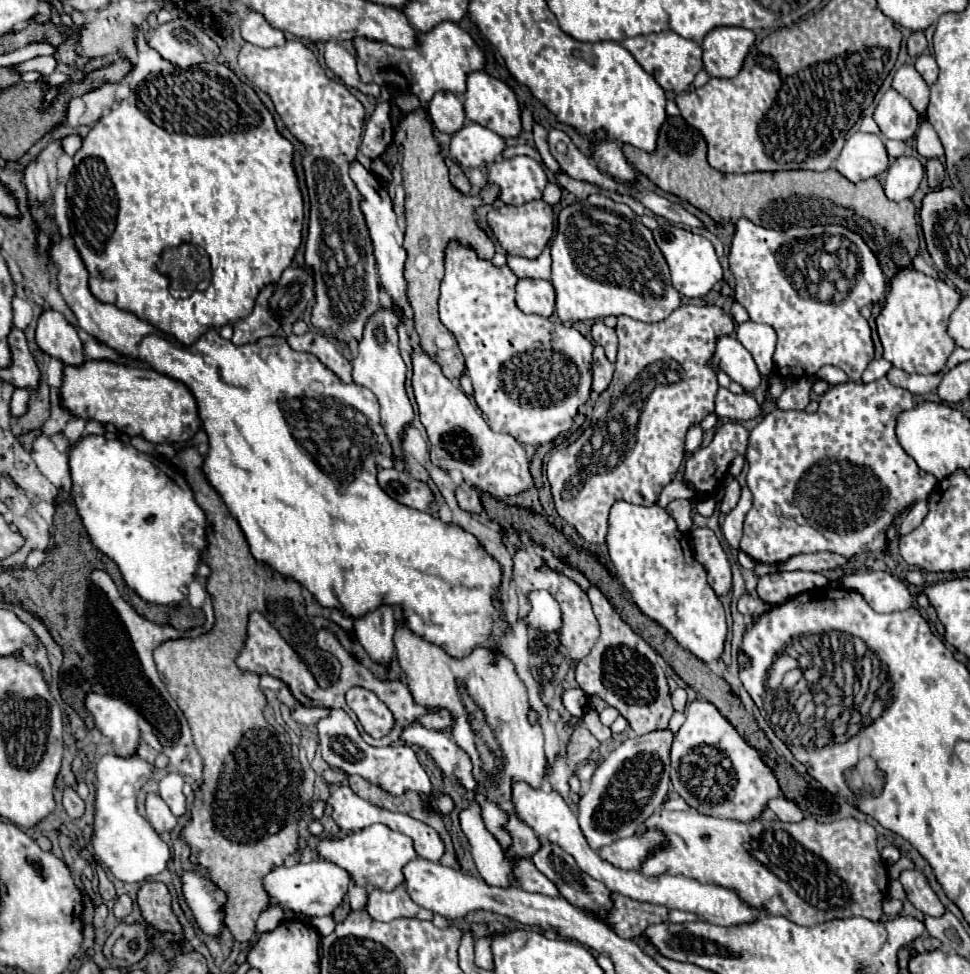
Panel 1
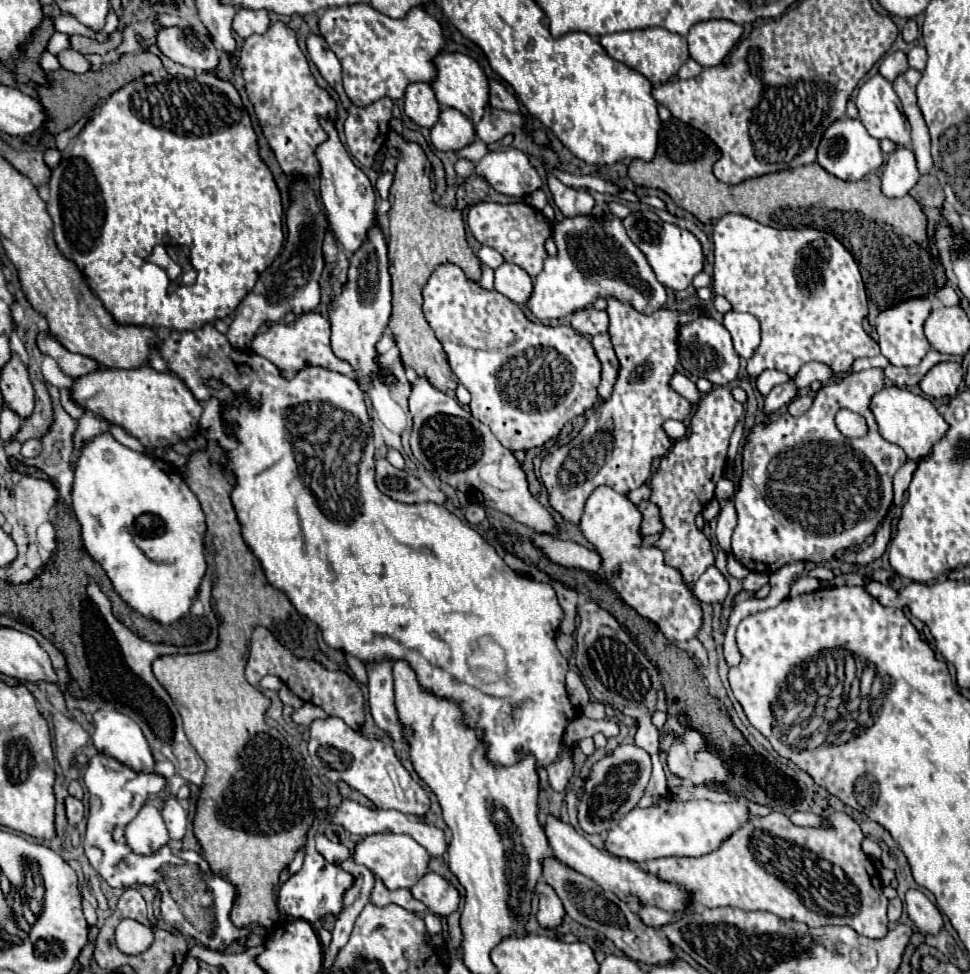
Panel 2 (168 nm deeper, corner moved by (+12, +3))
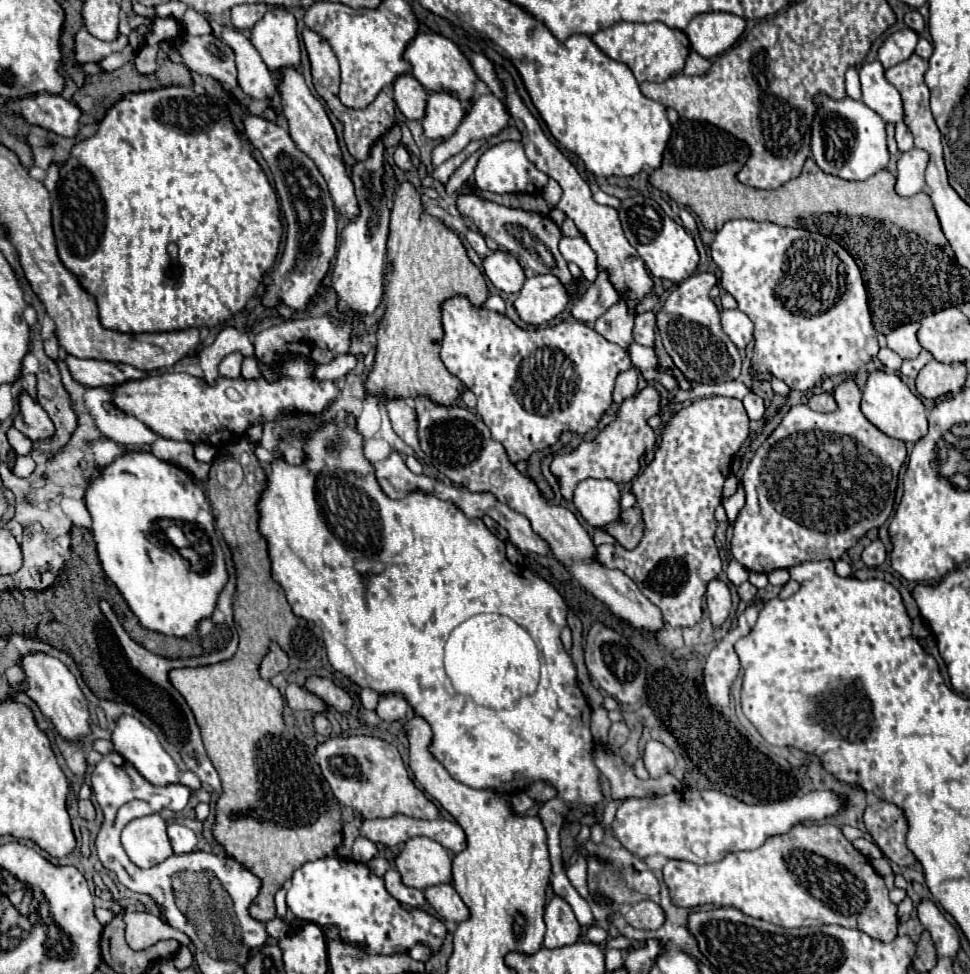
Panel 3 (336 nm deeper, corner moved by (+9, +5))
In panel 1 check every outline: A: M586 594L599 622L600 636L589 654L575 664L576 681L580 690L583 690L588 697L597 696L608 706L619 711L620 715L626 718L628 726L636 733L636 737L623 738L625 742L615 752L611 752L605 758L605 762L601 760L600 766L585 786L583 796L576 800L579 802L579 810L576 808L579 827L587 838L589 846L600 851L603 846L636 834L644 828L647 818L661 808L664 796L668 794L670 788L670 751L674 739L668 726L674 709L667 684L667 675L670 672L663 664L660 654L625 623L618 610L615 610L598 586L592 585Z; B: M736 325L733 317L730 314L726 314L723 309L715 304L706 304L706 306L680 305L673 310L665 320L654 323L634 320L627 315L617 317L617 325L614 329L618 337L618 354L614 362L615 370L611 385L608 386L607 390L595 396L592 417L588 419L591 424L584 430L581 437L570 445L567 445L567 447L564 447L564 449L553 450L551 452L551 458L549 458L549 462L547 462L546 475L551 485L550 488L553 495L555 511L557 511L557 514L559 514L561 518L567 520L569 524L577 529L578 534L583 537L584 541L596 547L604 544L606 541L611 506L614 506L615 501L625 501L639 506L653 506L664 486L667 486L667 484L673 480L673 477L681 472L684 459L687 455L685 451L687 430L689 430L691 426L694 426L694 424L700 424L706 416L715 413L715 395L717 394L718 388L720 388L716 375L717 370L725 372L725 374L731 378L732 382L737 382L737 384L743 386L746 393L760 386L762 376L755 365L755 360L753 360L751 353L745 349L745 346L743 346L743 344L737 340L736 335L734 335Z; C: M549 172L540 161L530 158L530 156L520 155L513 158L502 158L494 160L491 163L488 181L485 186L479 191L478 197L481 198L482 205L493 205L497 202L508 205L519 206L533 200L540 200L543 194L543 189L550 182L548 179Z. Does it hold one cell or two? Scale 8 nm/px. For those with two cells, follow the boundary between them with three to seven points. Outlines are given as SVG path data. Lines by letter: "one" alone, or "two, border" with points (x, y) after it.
A: two, border (667, 729), (651, 730), (648, 733), (636, 735)
B: two, border (733, 335), (723, 335), (714, 343), (711, 364), (716, 370)
C: two, border (488, 182), (493, 183), (499, 189), (499, 201)

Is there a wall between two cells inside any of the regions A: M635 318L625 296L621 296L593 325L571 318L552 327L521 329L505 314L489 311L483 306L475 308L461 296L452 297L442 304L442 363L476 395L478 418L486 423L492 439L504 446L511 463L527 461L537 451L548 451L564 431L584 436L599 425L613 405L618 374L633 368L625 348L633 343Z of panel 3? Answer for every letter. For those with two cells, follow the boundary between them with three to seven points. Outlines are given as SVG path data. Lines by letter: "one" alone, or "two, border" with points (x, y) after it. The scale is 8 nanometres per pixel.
A: two, border (592, 325), (608, 340), (616, 342), (624, 348)

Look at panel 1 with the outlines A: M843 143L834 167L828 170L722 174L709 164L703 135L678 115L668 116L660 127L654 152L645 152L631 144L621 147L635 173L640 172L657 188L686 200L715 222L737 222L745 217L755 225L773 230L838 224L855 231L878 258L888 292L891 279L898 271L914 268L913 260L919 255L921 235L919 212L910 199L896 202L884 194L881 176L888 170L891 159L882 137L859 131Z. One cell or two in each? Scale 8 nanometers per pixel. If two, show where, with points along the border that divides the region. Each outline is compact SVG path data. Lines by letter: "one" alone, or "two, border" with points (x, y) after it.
A: two, border (833, 169), (836, 169), (854, 182), (867, 177), (880, 177)

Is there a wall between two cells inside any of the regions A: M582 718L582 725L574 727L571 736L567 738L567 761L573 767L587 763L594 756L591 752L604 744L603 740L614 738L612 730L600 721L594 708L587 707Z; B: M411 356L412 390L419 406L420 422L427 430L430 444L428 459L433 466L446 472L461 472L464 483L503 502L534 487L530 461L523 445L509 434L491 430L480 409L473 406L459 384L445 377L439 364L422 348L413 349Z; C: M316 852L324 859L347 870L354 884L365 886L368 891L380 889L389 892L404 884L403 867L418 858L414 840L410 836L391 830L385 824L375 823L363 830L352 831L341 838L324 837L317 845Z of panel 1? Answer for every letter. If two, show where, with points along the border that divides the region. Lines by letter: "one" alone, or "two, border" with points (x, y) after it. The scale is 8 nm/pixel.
A: two, border (582, 725), (591, 734), (602, 744)
B: one
C: one

